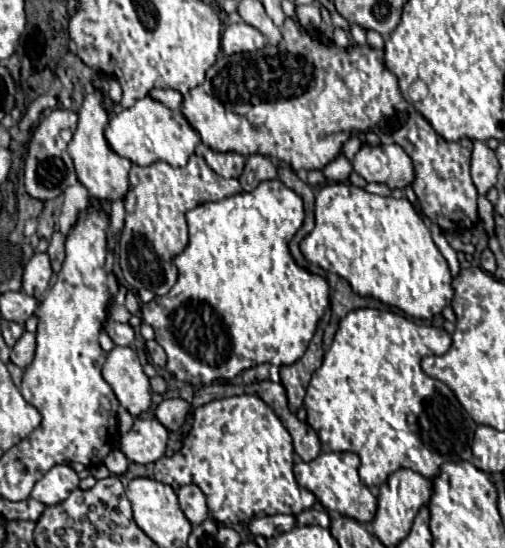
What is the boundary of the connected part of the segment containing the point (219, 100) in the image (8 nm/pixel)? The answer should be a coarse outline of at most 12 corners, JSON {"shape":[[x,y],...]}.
{"shape":[[369,44],[219,58],[183,114],[219,152],[323,170],[399,144],[425,214],[479,220],[473,142],[447,142]]}

